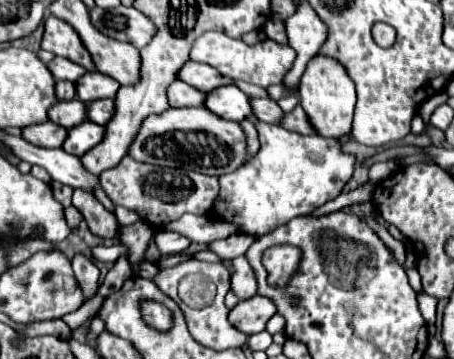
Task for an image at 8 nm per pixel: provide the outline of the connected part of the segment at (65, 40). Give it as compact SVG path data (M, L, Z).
M50 16L44 24L42 50L48 50L62 58L70 58L70 62L78 62L78 66L86 66L86 72L96 70L88 50L82 46L74 28L70 28L66 22L54 16Z

